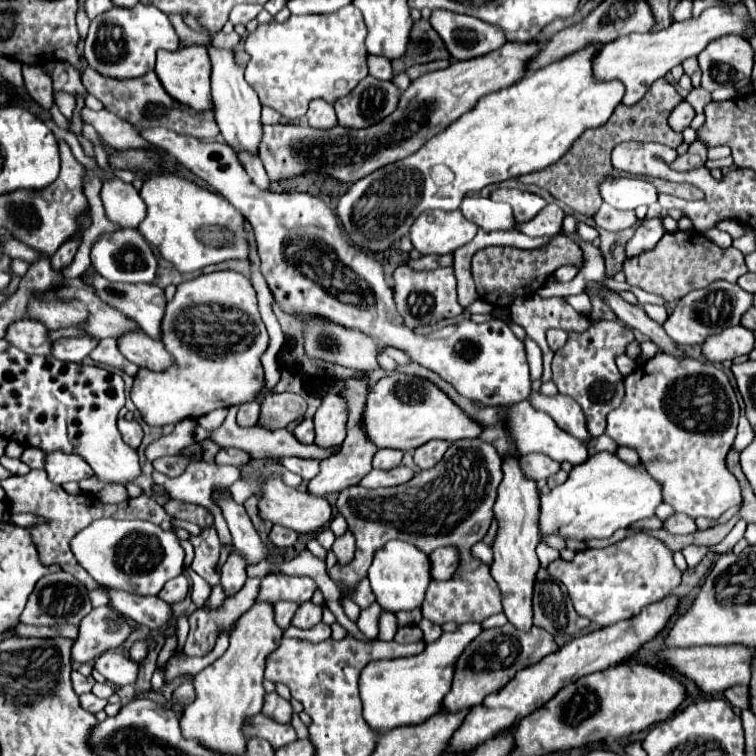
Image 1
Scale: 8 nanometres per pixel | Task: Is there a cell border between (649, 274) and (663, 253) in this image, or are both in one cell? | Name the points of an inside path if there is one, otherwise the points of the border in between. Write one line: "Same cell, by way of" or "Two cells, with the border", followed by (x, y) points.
Same cell, by way of (660, 264)

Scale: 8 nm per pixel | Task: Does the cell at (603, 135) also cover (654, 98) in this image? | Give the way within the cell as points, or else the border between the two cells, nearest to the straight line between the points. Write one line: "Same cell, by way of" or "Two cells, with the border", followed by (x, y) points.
Same cell, by way of (639, 123), (647, 113)

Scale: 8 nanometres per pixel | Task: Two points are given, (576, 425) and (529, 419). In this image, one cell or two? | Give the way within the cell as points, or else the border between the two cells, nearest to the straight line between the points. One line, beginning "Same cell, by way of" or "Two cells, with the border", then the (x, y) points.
Two cells, with the border (527, 400), (533, 409), (549, 414), (549, 417), (562, 430), (586, 443)

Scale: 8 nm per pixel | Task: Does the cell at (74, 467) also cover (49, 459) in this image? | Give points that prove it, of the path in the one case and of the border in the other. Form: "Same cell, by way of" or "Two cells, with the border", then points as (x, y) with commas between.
Same cell, by way of (62, 461)

